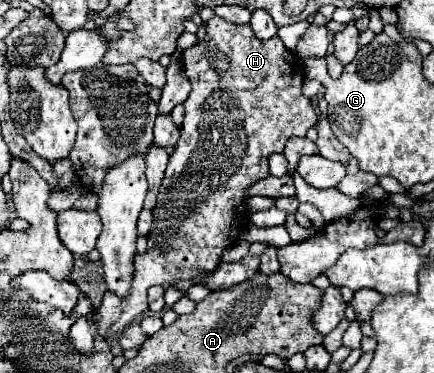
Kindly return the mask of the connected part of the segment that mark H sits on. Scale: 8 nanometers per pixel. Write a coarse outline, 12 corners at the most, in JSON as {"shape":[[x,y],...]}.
{"shape":[[229,23],[191,93],[125,299],[69,331],[91,357],[143,291],[219,265],[267,157],[317,125],[303,61]]}

